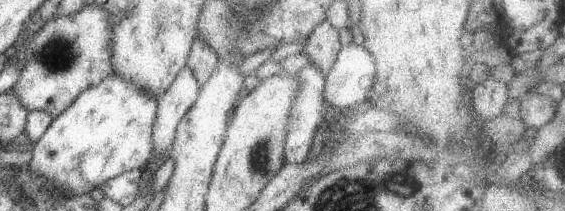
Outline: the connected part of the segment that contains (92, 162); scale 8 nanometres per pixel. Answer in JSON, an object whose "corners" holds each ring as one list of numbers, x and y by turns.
{"corners":[[111,73,101,83,82,91,61,115,53,118,41,139,30,146,29,169,37,177,42,177,42,182,55,194,91,194,95,187,102,187,107,180,122,173,145,169,153,151,153,124,157,110,157,99,141,91,132,81]]}

